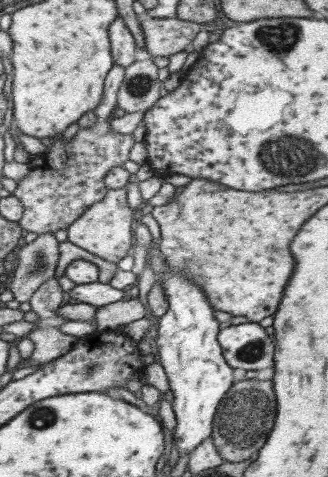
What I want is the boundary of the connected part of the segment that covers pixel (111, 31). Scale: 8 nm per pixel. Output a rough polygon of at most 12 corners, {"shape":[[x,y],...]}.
{"shape":[[123,19],[107,27],[113,64],[135,61],[135,42]]}

